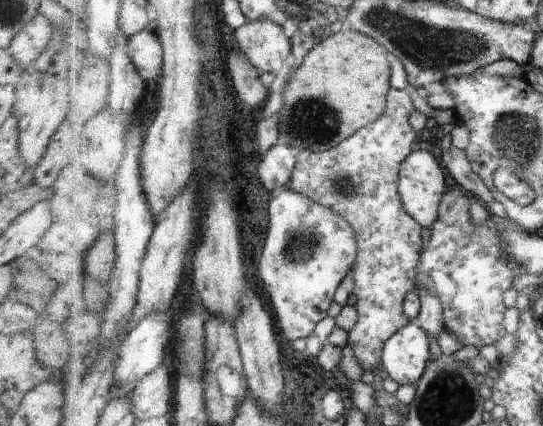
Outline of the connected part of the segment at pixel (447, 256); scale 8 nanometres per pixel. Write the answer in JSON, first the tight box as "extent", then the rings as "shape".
{"extent":[419,186,522,348],"shape":[[[459,186],[449,187],[444,202],[440,207],[440,218],[434,223],[433,234],[429,246],[423,252],[422,266],[420,266],[419,284],[432,290],[444,302],[446,326],[453,331],[463,345],[486,348],[490,344],[497,345],[507,335],[506,312],[508,306],[504,302],[504,294],[515,288],[516,280],[522,272],[511,260],[508,244],[504,238],[502,222],[491,217],[483,226],[478,226],[472,218],[470,207],[474,197]]]}

